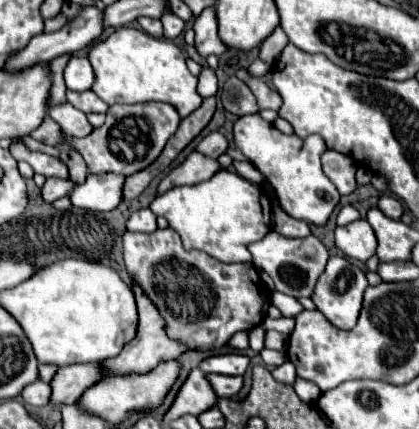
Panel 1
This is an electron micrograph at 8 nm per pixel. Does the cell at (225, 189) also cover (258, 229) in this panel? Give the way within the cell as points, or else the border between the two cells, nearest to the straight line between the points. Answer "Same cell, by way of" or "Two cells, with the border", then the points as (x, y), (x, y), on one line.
Same cell, by way of (252, 207)

